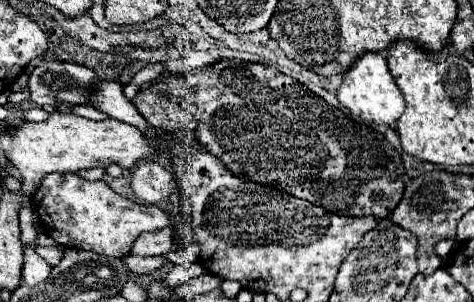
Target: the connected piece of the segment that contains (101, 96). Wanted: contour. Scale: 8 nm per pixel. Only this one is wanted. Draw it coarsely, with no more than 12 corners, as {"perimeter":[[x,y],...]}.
{"perimeter":[[121,83],[95,87],[95,109],[111,119],[155,135],[135,105],[125,99]]}

